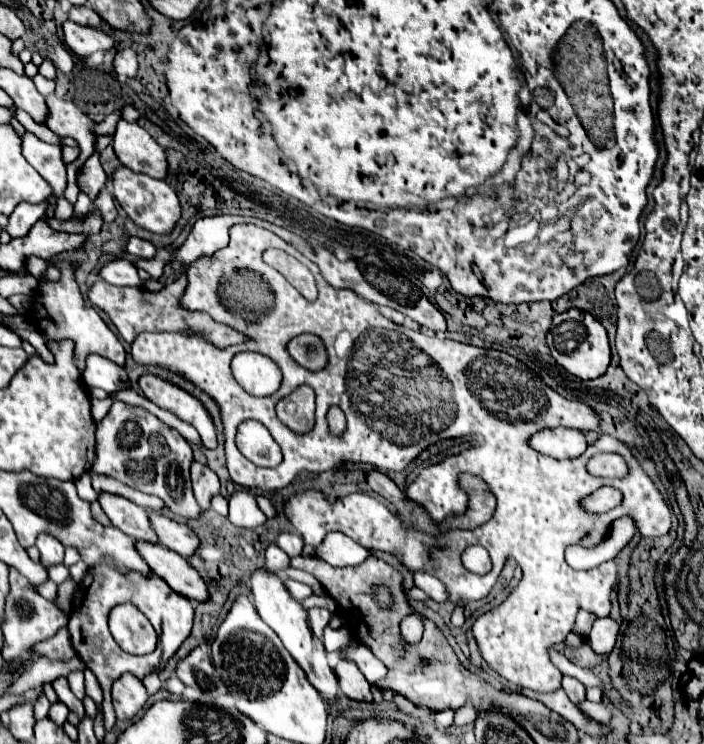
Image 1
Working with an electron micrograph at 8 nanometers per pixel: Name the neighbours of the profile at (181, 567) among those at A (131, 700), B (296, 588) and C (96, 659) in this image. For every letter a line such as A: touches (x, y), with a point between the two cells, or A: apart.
A: apart
B: apart
C: touches (171, 588)

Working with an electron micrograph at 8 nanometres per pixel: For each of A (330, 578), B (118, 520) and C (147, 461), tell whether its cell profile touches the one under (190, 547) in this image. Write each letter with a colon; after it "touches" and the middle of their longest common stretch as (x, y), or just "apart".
A: apart
B: touches (152, 526)
C: touches (173, 516)

